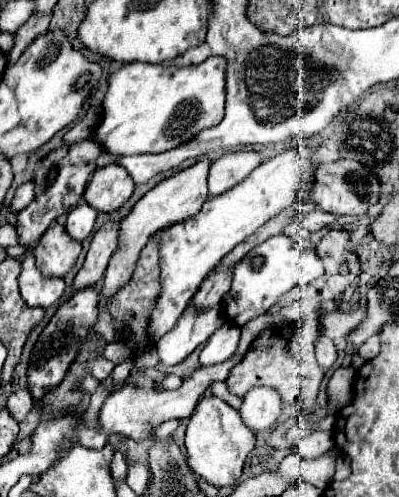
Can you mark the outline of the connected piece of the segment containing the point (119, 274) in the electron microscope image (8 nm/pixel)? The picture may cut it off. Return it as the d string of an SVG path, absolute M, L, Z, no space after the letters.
M202 157L200 161L196 161L194 165L166 177L164 181L160 181L154 189L150 189L130 211L130 215L126 219L122 219L120 223L120 245L116 249L116 253L110 259L110 265L104 273L104 287L102 287L102 301L100 301L100 315L98 321L94 325L92 331L98 331L100 335L104 335L104 339L108 343L116 341L116 323L112 323L112 315L108 315L108 307L106 301L120 289L120 285L124 285L130 275L132 275L132 267L136 263L136 253L144 247L144 241L148 241L148 237L152 237L152 233L156 233L162 227L186 221L190 217L194 217L204 201L208 199L208 187L206 187L206 177L208 177L208 169L210 169L212 161L208 157Z

